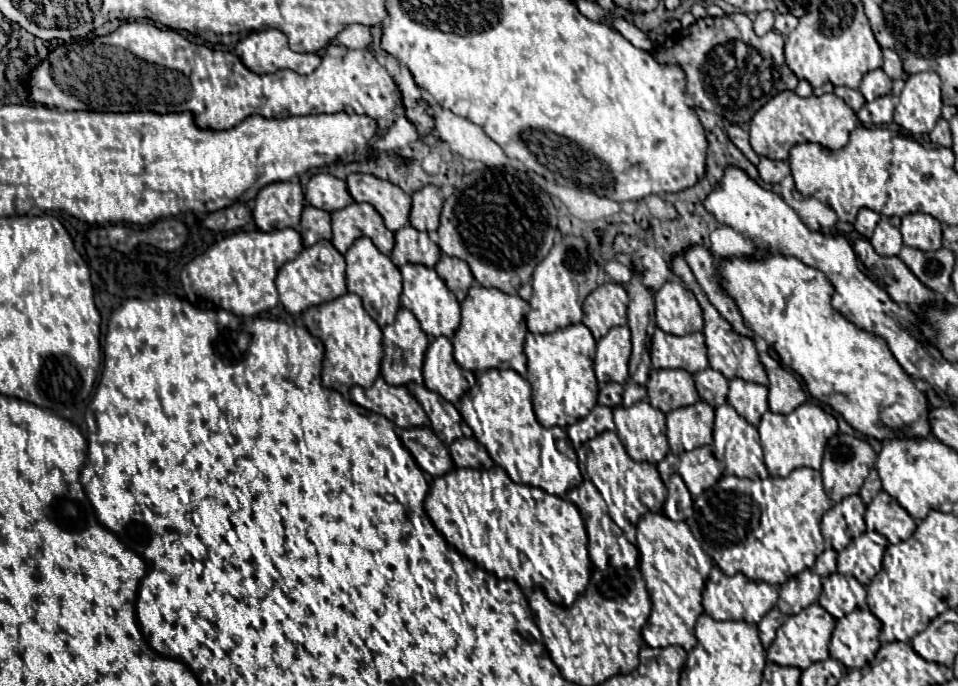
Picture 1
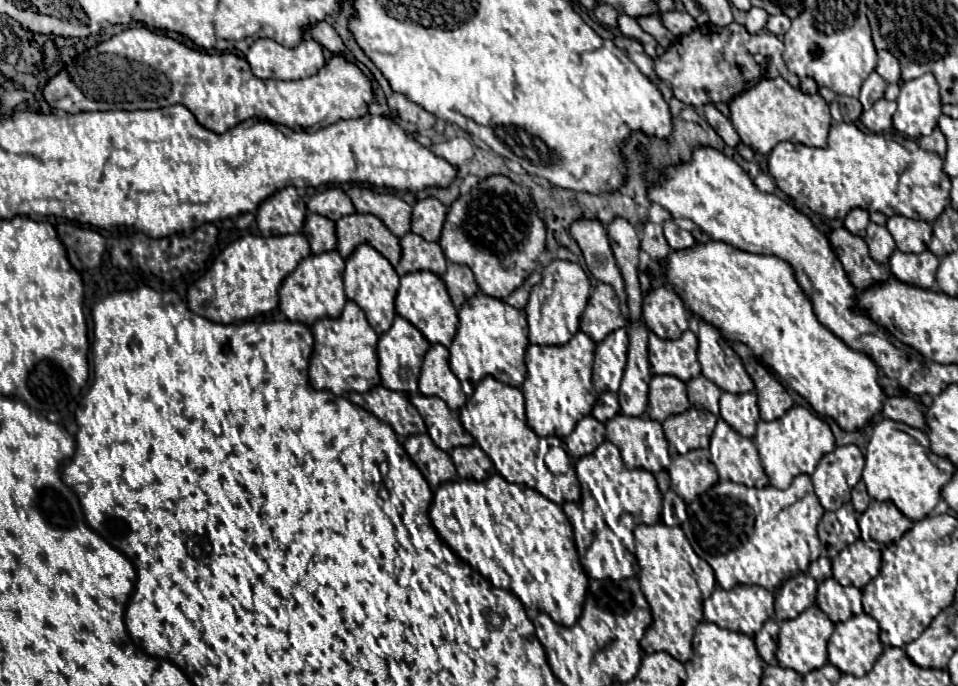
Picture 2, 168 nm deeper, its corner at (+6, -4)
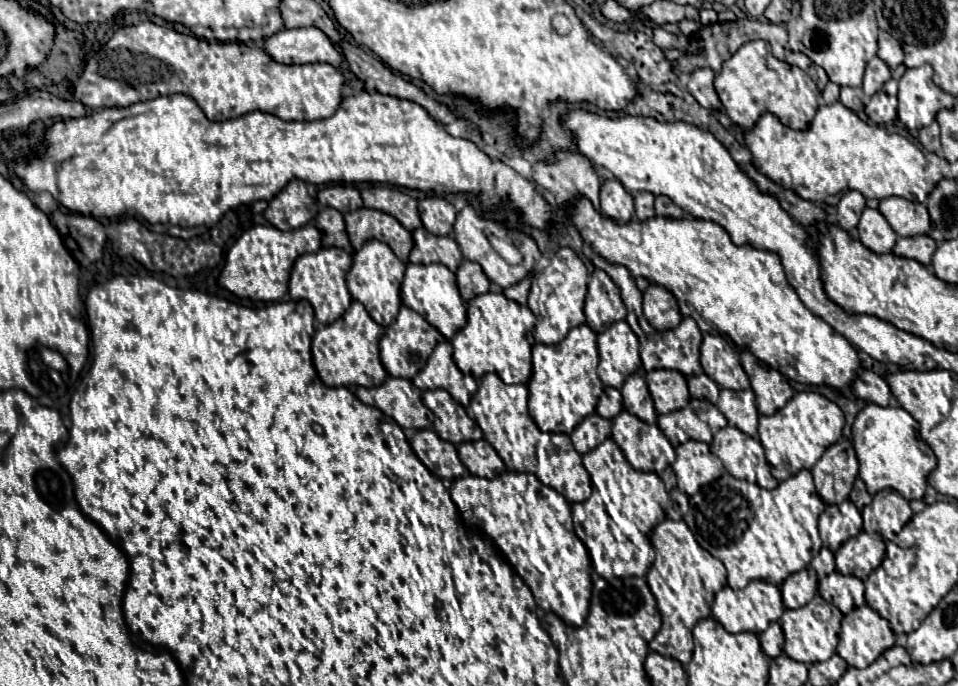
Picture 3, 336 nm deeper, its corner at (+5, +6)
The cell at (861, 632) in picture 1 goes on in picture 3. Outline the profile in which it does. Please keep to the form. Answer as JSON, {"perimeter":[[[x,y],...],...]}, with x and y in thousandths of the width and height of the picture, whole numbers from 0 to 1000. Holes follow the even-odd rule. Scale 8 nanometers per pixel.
{"perimeter":[[[903,882],[880,899],[874,952],[884,964],[884,969],[903,975],[922,949],[930,946],[934,934],[936,929],[928,917],[928,905]]]}

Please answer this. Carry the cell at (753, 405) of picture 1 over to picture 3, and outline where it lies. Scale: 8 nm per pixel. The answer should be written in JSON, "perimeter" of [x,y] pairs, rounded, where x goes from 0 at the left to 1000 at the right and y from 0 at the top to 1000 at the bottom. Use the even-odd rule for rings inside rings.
{"perimeter":[[[753,567],[748,596],[759,608],[759,617],[763,622],[769,622],[771,628],[784,637],[790,634],[792,602],[788,590],[788,573],[784,567],[778,567],[778,570]]]}

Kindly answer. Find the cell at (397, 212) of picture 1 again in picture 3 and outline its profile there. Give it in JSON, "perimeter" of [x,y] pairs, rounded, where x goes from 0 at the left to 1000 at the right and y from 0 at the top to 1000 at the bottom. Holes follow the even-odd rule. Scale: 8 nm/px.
{"perimeter":[[[385,270],[377,276],[377,287],[381,293],[381,302],[396,305],[404,313],[410,313],[423,334],[433,337],[442,331],[435,293],[423,281],[419,281],[412,273],[400,273],[400,270]]]}

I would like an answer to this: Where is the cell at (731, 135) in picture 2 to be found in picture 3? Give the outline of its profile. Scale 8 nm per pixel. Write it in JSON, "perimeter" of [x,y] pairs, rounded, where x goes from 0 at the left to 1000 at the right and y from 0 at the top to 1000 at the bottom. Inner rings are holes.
{"perimeter":[[[732,98],[725,101],[723,106],[719,106],[719,121],[717,130],[719,136],[738,159],[753,159],[753,147],[748,144],[746,127],[744,127],[744,101],[740,98]]]}

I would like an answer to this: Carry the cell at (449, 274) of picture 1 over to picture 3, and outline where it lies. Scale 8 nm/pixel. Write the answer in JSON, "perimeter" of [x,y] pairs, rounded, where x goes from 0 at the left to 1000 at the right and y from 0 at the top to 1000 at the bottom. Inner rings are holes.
{"perimeter":[[[494,380],[481,383],[481,389],[477,395],[477,413],[479,413],[479,424],[481,424],[483,439],[492,439],[496,430],[508,427],[513,418],[513,410],[504,398],[502,386],[494,383]]]}

